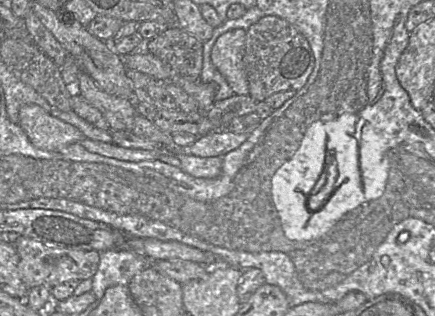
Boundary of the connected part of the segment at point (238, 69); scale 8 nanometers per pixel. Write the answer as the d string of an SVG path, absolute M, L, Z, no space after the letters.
M233 29L220 35L211 50L211 61L236 95L248 95L244 56L246 31Z

